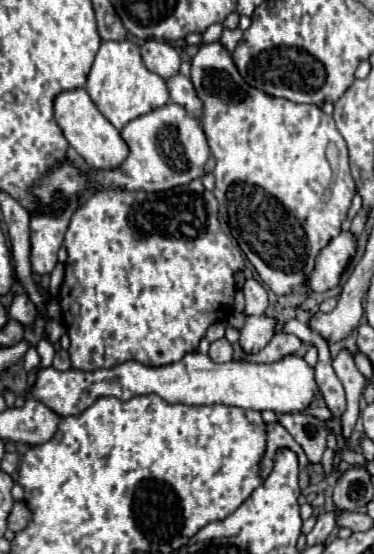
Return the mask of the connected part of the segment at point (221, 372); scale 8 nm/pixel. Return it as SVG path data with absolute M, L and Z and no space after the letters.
M194 352L186 354L182 362L160 368L142 366L138 362L124 362L110 370L102 368L94 372L58 372L54 368L44 368L38 372L32 394L38 402L54 410L58 416L78 416L102 396L128 400L138 394L158 394L170 404L226 404L238 408L252 408L258 412L272 410L276 414L292 414L304 412L314 402L314 398L320 396L320 388L314 378L314 368L298 354L290 354L272 364L256 364L248 360L232 360L226 364L218 364L206 354Z

